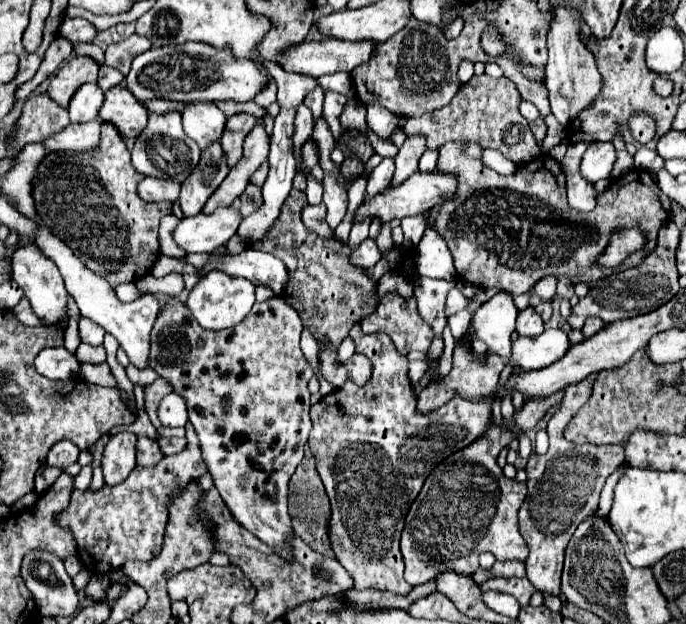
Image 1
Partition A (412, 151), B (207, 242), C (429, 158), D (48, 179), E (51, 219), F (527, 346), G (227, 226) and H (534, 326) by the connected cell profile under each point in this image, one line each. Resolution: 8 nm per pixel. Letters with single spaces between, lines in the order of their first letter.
A
B G
C
D E
F
H

